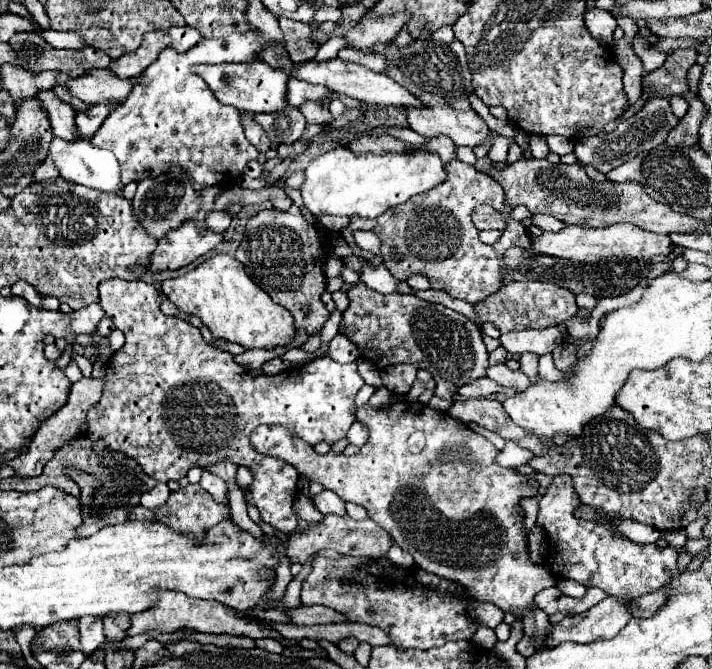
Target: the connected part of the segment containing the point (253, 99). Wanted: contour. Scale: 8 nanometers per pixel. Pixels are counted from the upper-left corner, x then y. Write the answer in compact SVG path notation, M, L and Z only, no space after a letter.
M250 61L250 63L220 63L220 65L196 65L192 73L200 75L214 97L224 103L232 105L238 111L248 113L274 113L284 109L286 103L286 83L288 75L280 69L272 69L264 61Z

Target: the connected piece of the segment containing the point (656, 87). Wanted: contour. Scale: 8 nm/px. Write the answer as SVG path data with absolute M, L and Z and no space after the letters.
M678 49L668 55L662 69L650 73L646 81L652 85L650 97L666 97L672 95L684 95L688 91L688 79L686 71L696 63L696 51L694 49Z

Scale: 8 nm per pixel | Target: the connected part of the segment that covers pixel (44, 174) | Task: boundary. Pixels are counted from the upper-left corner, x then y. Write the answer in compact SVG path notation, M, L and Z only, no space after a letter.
M46 157L44 163L34 171L34 179L36 179L36 183L46 181L46 179L54 179L56 175L58 175L58 171L56 171L56 167L54 167L54 163L52 163L50 157Z

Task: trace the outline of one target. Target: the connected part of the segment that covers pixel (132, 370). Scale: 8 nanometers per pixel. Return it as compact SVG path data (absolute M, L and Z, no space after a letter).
M108 279L100 283L98 291L98 303L114 321L114 325L126 335L126 343L106 363L102 399L96 407L88 411L88 437L92 439L96 453L124 453L126 457L136 459L136 463L144 469L146 475L162 483L168 483L170 479L180 481L182 477L186 477L188 469L204 469L218 461L232 461L236 465L248 467L254 475L254 481L246 489L246 501L260 511L264 523L288 535L294 533L298 529L298 517L292 511L292 503L296 499L298 473L286 461L266 457L254 451L250 445L250 433L262 423L272 423L284 425L288 431L292 431L296 437L304 439L310 445L316 445L320 441L340 441L342 437L346 437L350 425L356 421L354 397L364 385L364 379L358 375L356 363L342 365L330 359L328 355L322 355L296 371L284 371L272 377L250 377L248 371L238 365L230 353L218 351L216 347L206 343L198 327L192 327L184 319L162 315L162 299L154 285L142 279Z

